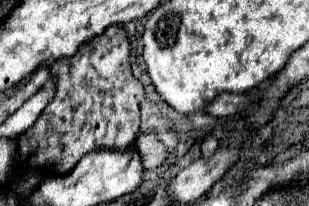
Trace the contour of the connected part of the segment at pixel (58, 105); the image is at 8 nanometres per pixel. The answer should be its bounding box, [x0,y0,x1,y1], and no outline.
[16,26,144,174]

